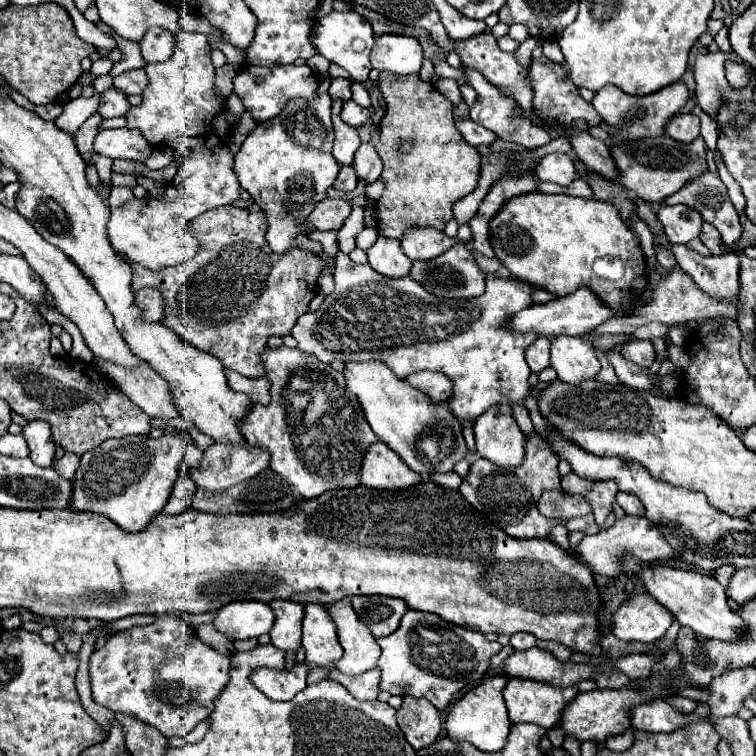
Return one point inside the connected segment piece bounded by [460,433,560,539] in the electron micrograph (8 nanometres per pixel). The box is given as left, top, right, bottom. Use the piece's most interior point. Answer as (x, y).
(507, 496)

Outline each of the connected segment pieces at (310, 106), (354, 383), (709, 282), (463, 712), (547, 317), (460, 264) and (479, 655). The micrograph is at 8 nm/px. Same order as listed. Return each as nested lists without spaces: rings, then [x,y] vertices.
[[[322,77],[312,99],[290,99],[278,117],[258,123],[234,157],[234,173],[242,189],[246,189],[268,215],[266,237],[274,253],[286,253],[296,247],[296,223],[310,215],[314,205],[324,199],[326,189],[336,181],[340,171],[338,161],[332,157],[330,81],[330,77]]]
[[[348,361],[344,365],[346,387],[352,391],[364,411],[366,421],[380,441],[384,441],[416,473],[446,473],[456,461],[466,457],[462,427],[448,405],[434,403],[424,391],[396,377],[384,361]]]
[[[665,233],[654,236],[654,244],[672,251],[678,265],[688,275],[692,275],[696,285],[702,291],[708,291],[708,295],[722,301],[732,301],[738,295],[740,259],[734,251],[714,257],[702,257],[700,253],[688,249],[686,245],[671,244]]]
[[[490,675],[472,691],[468,691],[460,701],[456,701],[446,719],[448,735],[458,741],[468,741],[476,745],[480,751],[490,751],[490,753],[500,751],[508,743],[508,733],[512,725],[502,697],[506,681],[508,681],[506,675]]]
[[[580,287],[574,293],[566,295],[566,297],[558,297],[550,303],[544,305],[532,305],[530,309],[518,311],[512,321],[510,327],[520,331],[520,333],[528,333],[534,331],[536,335],[570,335],[570,337],[578,337],[578,335],[586,335],[592,329],[596,329],[598,325],[602,325],[604,321],[616,317],[616,309],[608,307],[604,301],[600,301],[600,297],[590,289],[590,287]]]
[[[456,243],[452,249],[448,249],[446,253],[442,253],[440,257],[432,261],[414,261],[408,275],[416,283],[420,283],[428,293],[440,299],[450,299],[450,297],[468,299],[468,297],[478,297],[480,293],[484,293],[484,273],[476,265],[472,253],[462,243]]]
[[[412,609],[402,617],[400,627],[392,635],[378,639],[378,645],[382,647],[378,659],[378,669],[382,671],[380,689],[400,697],[424,697],[440,711],[446,709],[458,693],[468,689],[468,685],[484,679],[488,659],[502,649],[498,641],[488,641],[478,631],[452,625],[434,613]]]

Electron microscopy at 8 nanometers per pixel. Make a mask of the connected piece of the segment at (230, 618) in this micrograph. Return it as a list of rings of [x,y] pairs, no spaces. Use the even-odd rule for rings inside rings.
[[[234,601],[216,611],[214,625],[228,639],[250,639],[268,633],[274,625],[274,611],[260,601]]]

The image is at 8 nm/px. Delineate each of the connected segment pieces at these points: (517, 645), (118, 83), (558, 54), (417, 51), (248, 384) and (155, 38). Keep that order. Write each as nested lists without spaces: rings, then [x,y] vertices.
[[[516,633],[510,637],[510,645],[514,649],[528,649],[528,647],[534,647],[534,643],[536,643],[536,637],[530,633]]]
[[[132,69],[114,77],[114,87],[122,89],[126,95],[138,95],[148,87],[148,77],[144,69]]]
[[[546,41],[546,43],[542,45],[542,51],[544,51],[544,55],[546,55],[548,59],[558,61],[560,65],[564,63],[564,55],[562,55],[562,51],[560,51],[560,45],[558,45],[558,43],[554,43],[554,41]]]
[[[380,35],[372,49],[372,67],[396,75],[418,73],[422,67],[422,47],[414,37],[406,35]]]
[[[224,369],[224,373],[226,373],[226,379],[228,379],[228,385],[236,387],[236,391],[246,393],[252,399],[252,403],[262,403],[262,405],[270,403],[270,395],[268,395],[270,381],[266,377],[252,379],[252,377],[244,377],[244,375],[240,375],[232,369]]]
[[[152,27],[140,41],[140,49],[142,49],[142,57],[146,59],[146,63],[166,61],[170,59],[174,51],[174,35],[168,29]]]

